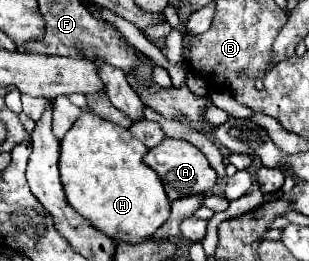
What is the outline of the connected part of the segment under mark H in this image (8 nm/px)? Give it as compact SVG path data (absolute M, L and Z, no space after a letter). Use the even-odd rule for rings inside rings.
M83 112L61 140L59 172L67 202L95 228L113 240L143 242L169 216L169 198L159 176L143 160L147 148L129 128L117 126L95 112Z

